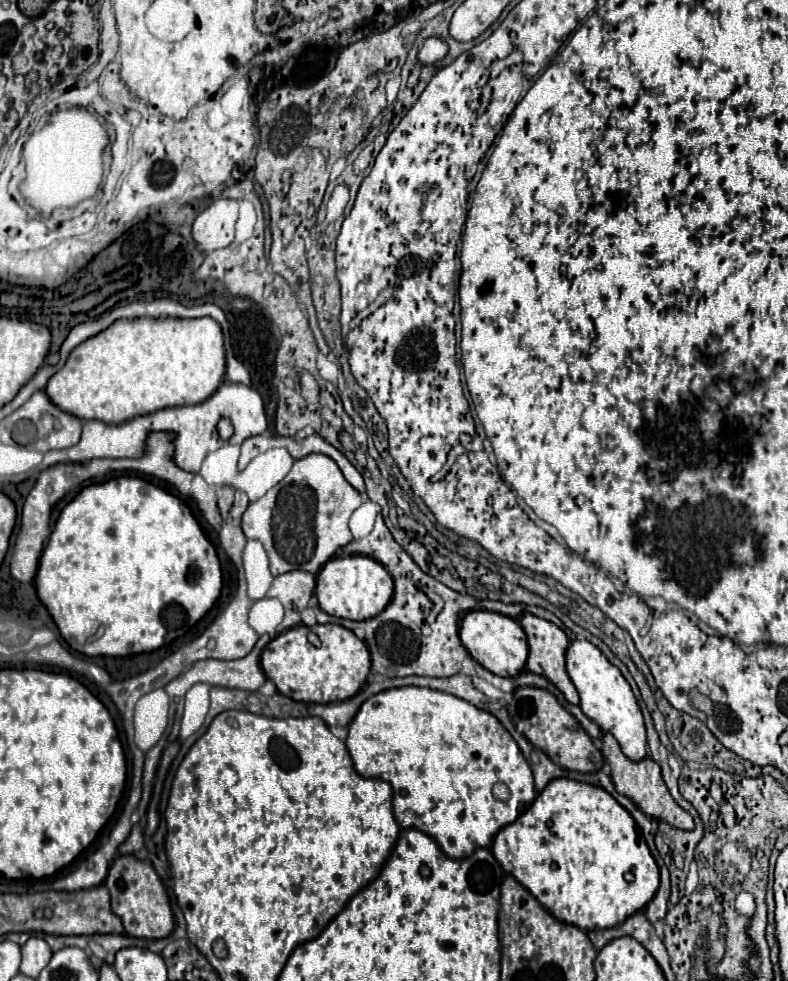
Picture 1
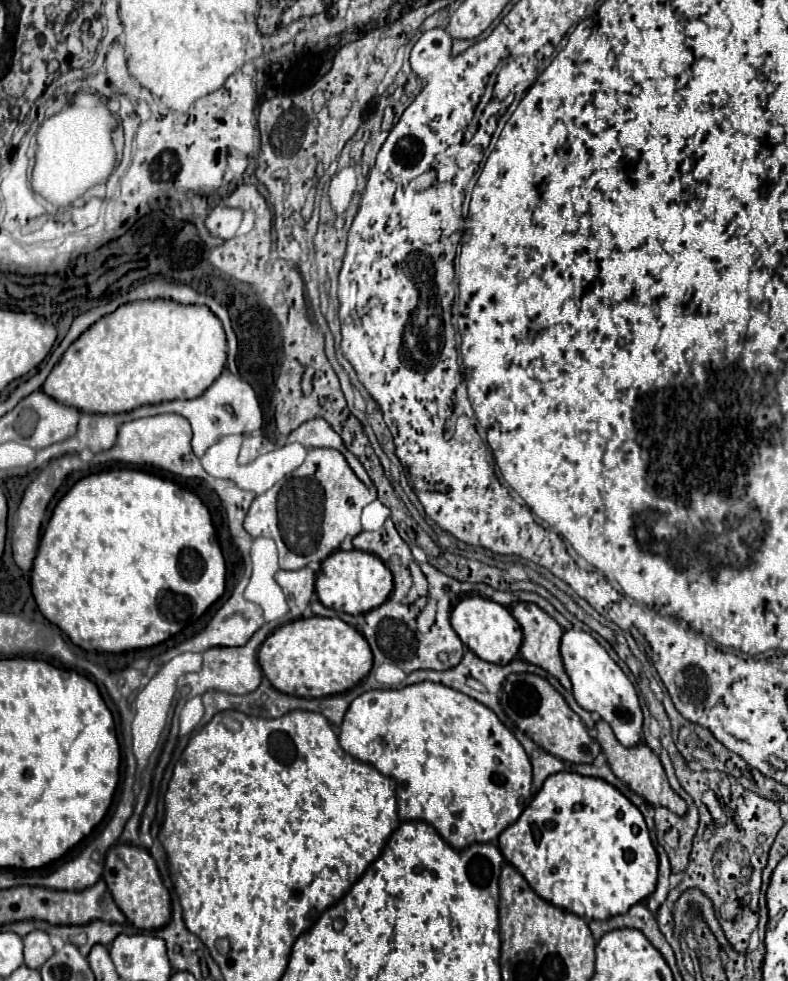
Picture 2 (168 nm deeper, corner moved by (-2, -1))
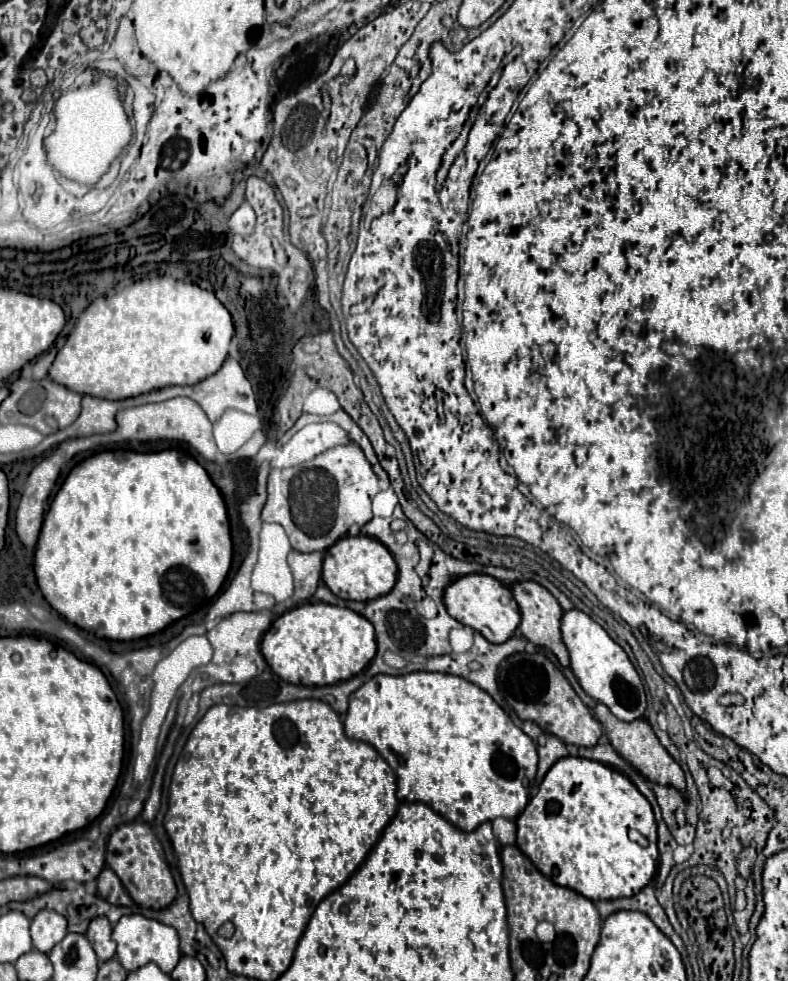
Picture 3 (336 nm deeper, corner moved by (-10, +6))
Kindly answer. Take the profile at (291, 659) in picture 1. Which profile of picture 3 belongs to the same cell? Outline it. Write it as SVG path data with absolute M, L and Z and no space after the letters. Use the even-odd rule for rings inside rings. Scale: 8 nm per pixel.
M308 602L278 616L262 638L268 666L286 682L326 686L360 674L376 654L374 626L358 612L324 602Z

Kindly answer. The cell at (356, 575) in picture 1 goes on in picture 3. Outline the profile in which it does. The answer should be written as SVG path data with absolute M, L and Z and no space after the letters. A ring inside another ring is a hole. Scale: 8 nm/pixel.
M358 534L358 536L344 536L334 546L326 550L324 564L322 564L322 580L342 600L372 600L384 596L392 590L396 582L396 562L390 550L378 542L376 538Z

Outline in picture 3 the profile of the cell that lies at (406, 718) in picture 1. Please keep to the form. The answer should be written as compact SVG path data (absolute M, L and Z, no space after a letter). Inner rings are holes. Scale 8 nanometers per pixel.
M422 670L400 676L378 674L350 696L344 730L348 738L362 740L376 748L392 766L398 780L396 796L400 802L424 802L466 832L498 816L516 818L530 800L530 782L534 782L538 766L532 738L510 720L488 692L460 676Z

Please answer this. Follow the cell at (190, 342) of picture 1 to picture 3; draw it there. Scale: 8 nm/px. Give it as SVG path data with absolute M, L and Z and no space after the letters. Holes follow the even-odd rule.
M166 276L140 280L116 292L114 296L96 298L80 314L74 332L58 350L50 366L50 378L62 386L72 388L78 394L90 394L106 400L140 396L166 386L196 384L198 380L204 380L206 376L218 372L218 368L228 356L232 336L232 316L224 308L224 304L214 296L214 292L204 290L198 284Z

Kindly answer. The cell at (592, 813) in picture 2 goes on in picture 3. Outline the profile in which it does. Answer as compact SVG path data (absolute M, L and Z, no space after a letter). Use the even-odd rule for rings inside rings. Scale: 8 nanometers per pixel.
M576 756L560 758L548 770L538 788L538 794L516 818L516 824L516 844L536 864L536 868L552 882L572 888L592 902L634 896L654 878L658 864L658 846L652 806L622 772L602 762ZM630 830L638 830L648 840L648 846L640 846L638 842L630 840Z

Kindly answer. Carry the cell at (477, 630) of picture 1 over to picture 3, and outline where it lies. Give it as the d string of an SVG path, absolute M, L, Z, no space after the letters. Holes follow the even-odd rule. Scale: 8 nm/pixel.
M466 574L456 578L452 584L444 588L444 604L450 616L454 616L464 626L474 628L494 644L506 642L518 628L520 612L512 596L512 590L488 574Z

